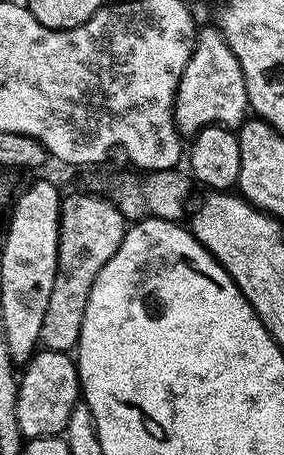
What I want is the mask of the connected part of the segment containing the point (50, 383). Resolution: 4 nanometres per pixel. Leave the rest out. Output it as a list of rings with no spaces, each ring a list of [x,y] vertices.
[[[42,348],[25,363],[23,370],[26,371],[21,371],[16,400],[16,420],[23,439],[61,435],[68,424],[68,416],[72,416],[72,408],[80,401],[75,359],[67,351]]]

